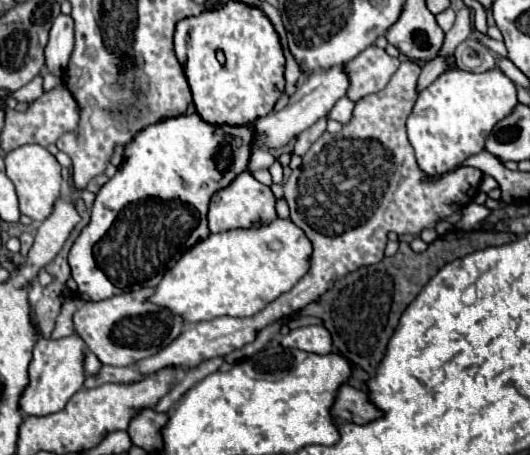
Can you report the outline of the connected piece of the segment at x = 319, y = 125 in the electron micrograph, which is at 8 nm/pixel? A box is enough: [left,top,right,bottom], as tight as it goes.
[295,120,325,156]

